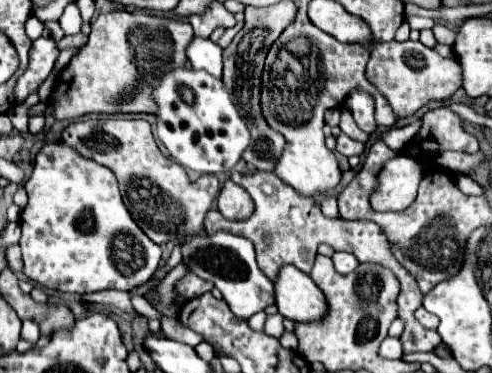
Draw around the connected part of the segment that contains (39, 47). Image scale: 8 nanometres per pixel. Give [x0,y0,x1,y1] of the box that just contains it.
[16,37,60,101]

